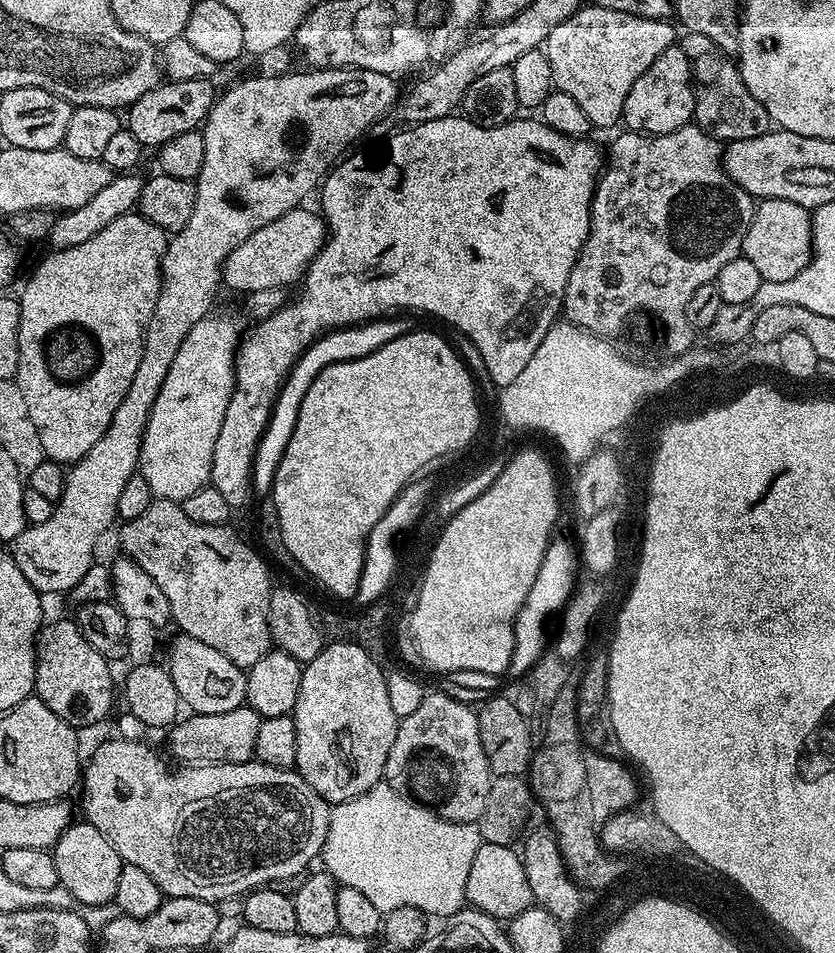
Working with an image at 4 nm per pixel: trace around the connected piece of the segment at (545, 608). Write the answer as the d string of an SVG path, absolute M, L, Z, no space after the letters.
M560 532L553 533L538 568L538 575L518 612L518 618L515 619L514 650L511 651L507 670L509 677L523 677L545 653L546 624L555 613L557 615L567 605L576 588L576 554L578 555L578 552L573 541L571 544Z

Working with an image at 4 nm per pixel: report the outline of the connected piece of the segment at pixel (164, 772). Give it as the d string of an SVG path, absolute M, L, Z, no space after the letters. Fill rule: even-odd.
M111 738L112 740L104 740L96 749L92 752L92 757L87 757L86 763L82 768L82 787L79 789L80 792L80 808L84 811L83 819L87 823L92 824L97 830L103 834L110 842L110 846L114 846L114 850L118 850L121 861L129 864L130 866L138 866L142 870L146 870L146 874L150 874L150 878L154 878L154 882L158 882L160 891L164 893L165 897L169 896L181 896L182 898L194 898L195 900L210 900L217 902L224 898L227 898L234 894L245 895L261 886L272 886L277 882L276 880L288 880L291 876L299 877L301 873L305 871L304 867L313 859L314 861L319 857L320 851L324 849L324 843L326 842L326 830L328 829L328 823L330 822L330 805L328 801L321 798L316 790L308 785L300 777L299 772L291 768L275 768L274 766L266 766L259 762L249 762L247 764L185 764L183 766L173 766L167 759L160 760L160 756L155 752L154 749L148 745L148 742L144 740L121 740L119 738Z

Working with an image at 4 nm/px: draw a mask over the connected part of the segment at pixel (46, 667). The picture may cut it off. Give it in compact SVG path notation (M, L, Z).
M75 619L56 620L53 624L45 623L36 637L36 687L35 695L39 696L58 718L65 720L77 730L83 730L87 724L96 724L108 716L112 708L112 672L110 662L86 638L82 638L82 630L77 626Z

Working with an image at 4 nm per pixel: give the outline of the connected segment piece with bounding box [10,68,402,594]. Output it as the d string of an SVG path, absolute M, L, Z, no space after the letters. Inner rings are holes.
M313 68L303 71L284 72L281 76L252 76L249 80L230 85L221 96L219 93L215 97L208 118L202 125L206 158L202 158L202 170L194 181L194 214L190 214L190 222L186 222L186 226L169 239L168 248L160 260L158 302L154 302L154 315L146 326L142 362L138 362L134 382L130 382L126 398L122 398L118 410L114 410L114 418L110 418L106 434L102 434L102 438L86 450L84 457L67 469L62 498L53 507L49 520L29 524L16 540L11 541L12 561L22 574L26 574L26 582L30 582L37 592L71 593L72 588L78 586L78 582L82 582L84 575L92 569L96 543L112 523L117 523L118 498L126 482L137 475L146 422L150 422L150 410L154 410L158 390L162 390L162 382L166 382L174 354L178 354L178 346L186 342L186 334L190 334L190 330L194 330L194 326L201 324L211 313L208 311L216 300L216 291L221 291L224 259L238 250L238 246L242 246L254 230L262 230L266 222L274 222L274 218L282 218L282 214L301 207L307 201L304 199L319 189L324 177L353 147L351 144L367 128L371 129L377 120L387 117L388 109L402 92L402 88L396 85L396 76L387 76L378 70Z

